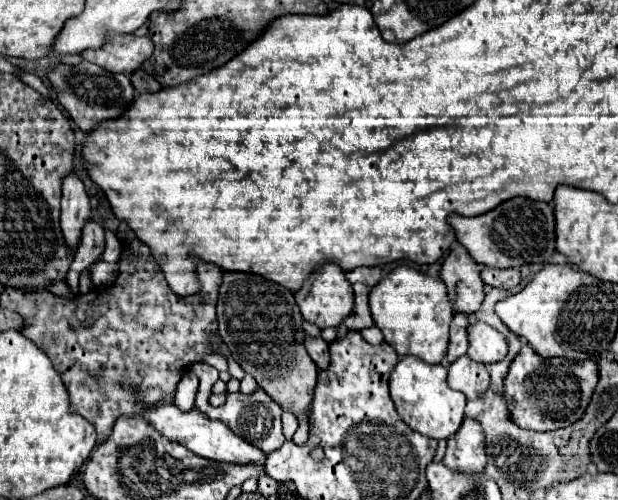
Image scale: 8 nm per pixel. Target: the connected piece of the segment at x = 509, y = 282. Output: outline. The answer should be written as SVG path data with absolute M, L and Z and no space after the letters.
M482 266L480 274L482 274L482 280L486 284L496 286L496 288L504 288L504 290L514 288L520 282L520 270L516 270L516 268L488 268L488 266Z

